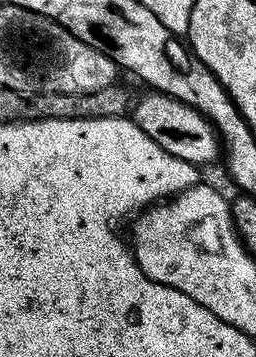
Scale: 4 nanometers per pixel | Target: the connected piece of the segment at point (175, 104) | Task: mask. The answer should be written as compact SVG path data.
M152 89L144 92L146 95L141 100L134 102L131 107L131 118L137 124L137 128L143 129L155 145L159 145L171 157L179 157L183 161L194 165L201 163L218 162L219 159L219 136L213 129L212 123L204 115L191 109L183 101L179 101L170 95L164 95L162 91Z

